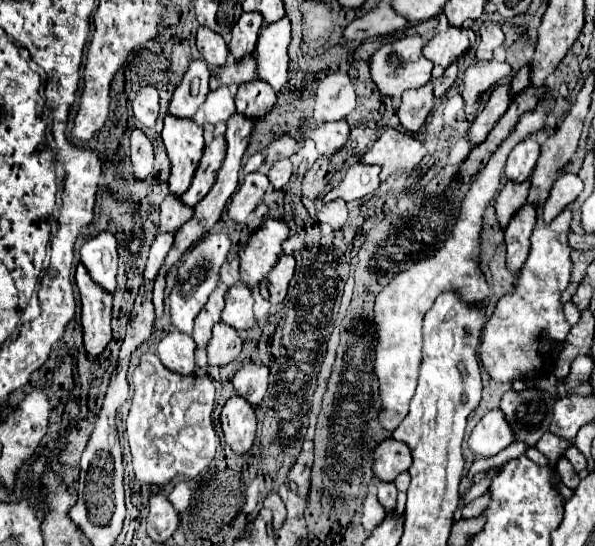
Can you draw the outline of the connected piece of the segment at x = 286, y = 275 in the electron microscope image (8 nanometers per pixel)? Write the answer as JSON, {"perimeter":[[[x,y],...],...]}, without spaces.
{"perimeter":[[[281,255],[277,265],[267,275],[267,287],[271,293],[271,297],[269,297],[271,303],[281,303],[285,299],[293,271],[295,271],[295,259],[291,255]]]}

